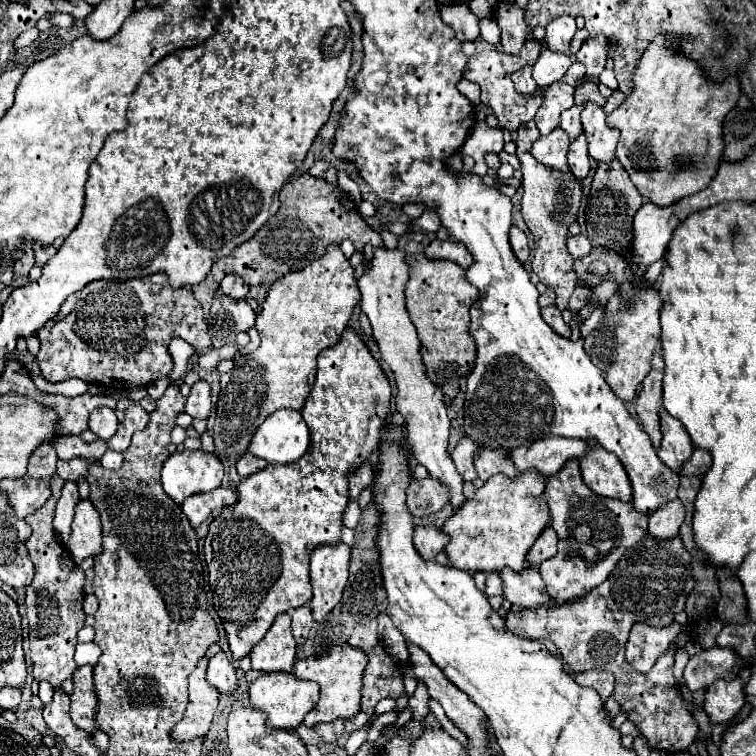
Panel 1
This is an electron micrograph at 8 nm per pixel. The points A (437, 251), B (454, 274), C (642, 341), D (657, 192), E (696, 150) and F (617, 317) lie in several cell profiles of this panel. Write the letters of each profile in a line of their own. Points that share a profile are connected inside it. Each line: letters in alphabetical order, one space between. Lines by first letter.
A
B
C F
D E

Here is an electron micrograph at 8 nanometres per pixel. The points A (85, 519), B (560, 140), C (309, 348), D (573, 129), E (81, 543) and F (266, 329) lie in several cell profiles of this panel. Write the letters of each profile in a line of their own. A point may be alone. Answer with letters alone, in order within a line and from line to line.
A E
B
C F
D

